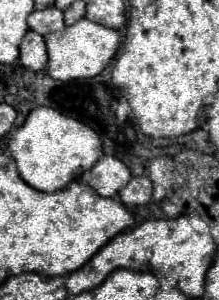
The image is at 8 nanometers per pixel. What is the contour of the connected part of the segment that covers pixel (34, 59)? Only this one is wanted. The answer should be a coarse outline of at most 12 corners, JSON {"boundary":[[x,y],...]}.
{"boundary":[[32,29],[20,43],[20,63],[42,69],[48,61],[44,37]]}

